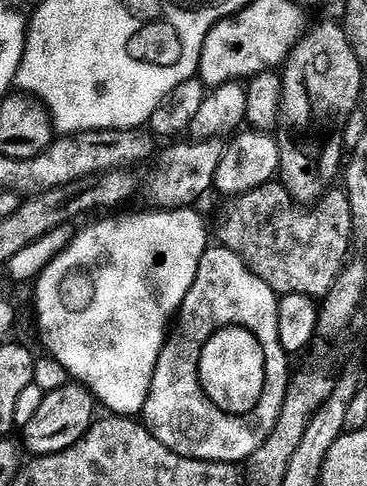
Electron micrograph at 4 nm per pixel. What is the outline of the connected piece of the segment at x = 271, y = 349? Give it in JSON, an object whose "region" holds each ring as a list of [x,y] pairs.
{"region":[[[247,328],[242,330],[249,337],[263,339],[261,345],[263,345],[263,353],[267,357],[267,389],[265,389],[265,397],[261,401],[263,423],[261,423],[261,427],[245,427],[249,423],[253,407],[247,411],[229,411],[225,407],[213,405],[213,413],[209,413],[209,461],[243,463],[268,439],[271,431],[277,426],[277,420],[281,418],[281,414],[286,408],[285,396],[289,393],[290,354],[286,353],[284,347],[278,343],[274,344],[268,336],[260,334],[256,330],[248,330]]]}

